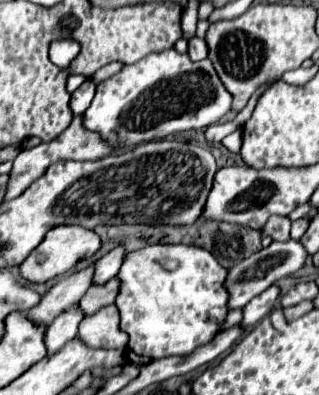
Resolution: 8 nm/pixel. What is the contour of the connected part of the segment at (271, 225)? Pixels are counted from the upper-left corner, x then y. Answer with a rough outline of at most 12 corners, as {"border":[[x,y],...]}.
{"border":[[271,217],[261,229],[273,241],[290,239],[288,217]]}

